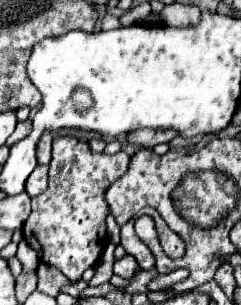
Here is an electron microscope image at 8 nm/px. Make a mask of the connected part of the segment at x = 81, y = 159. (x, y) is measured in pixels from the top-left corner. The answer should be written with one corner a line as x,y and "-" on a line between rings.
53,137
53,159
49,163
49,187
31,199
31,215
23,225
25,241
39,253
39,261
57,267
69,281
81,279
83,271
97,265
107,245
105,219
109,205
105,191
123,177
131,157
125,151
115,155
93,153
85,139

